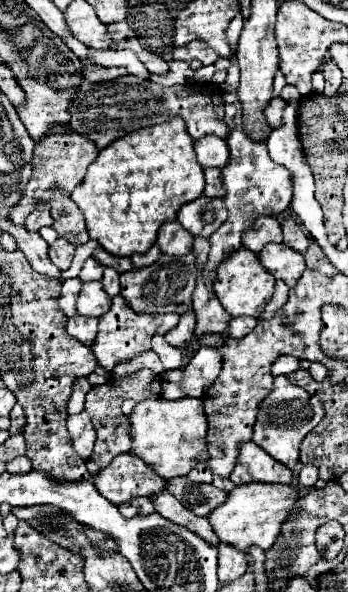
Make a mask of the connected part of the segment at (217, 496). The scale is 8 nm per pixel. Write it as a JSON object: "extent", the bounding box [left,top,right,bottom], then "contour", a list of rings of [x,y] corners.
{"extent":[167,477,227,517],"contour":[[[175,477],[167,481],[167,491],[181,501],[187,509],[191,509],[195,515],[205,517],[209,515],[217,505],[227,501],[227,493],[221,489],[215,489],[213,485],[197,485],[189,481],[187,477]]]}

